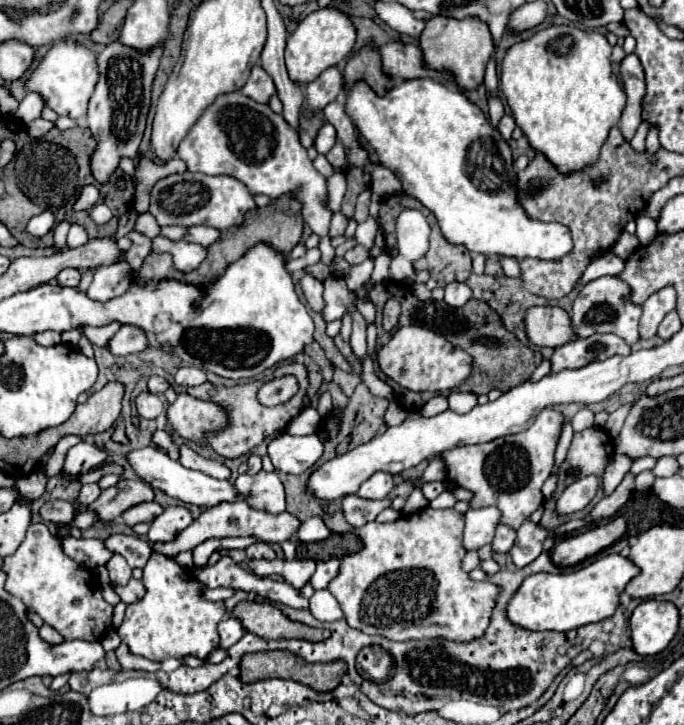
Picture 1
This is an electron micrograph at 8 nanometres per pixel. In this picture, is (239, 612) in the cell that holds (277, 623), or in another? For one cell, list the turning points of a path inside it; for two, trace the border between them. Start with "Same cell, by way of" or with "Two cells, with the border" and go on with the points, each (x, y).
Same cell, by way of (258, 613)

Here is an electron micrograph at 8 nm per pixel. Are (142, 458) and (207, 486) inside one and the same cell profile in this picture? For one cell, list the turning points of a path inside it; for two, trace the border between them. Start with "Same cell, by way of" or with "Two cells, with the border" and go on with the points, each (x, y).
Same cell, by way of (195, 485)

